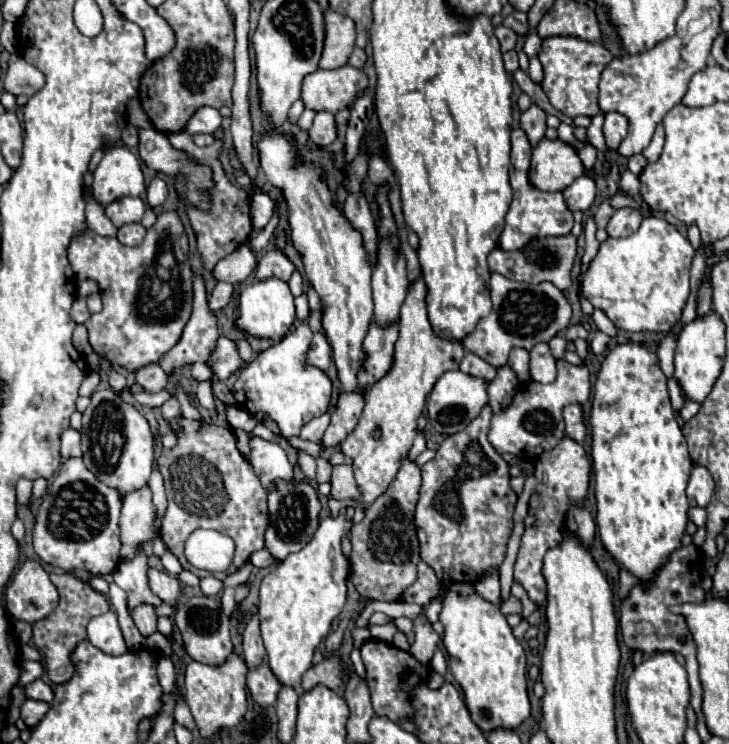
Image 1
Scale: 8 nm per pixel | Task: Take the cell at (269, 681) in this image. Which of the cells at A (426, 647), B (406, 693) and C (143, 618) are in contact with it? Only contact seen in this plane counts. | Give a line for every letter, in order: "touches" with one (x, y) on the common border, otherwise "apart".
A: apart
B: apart
C: apart

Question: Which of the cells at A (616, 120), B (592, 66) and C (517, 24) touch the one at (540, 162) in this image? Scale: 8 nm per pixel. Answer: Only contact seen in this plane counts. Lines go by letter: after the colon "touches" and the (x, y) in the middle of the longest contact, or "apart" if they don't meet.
A: apart
B: apart
C: apart

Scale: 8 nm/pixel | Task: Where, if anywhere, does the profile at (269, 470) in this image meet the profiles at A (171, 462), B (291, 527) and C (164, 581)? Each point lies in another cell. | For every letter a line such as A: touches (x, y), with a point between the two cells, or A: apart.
A: touches (258, 477)
B: touches (276, 484)
C: apart

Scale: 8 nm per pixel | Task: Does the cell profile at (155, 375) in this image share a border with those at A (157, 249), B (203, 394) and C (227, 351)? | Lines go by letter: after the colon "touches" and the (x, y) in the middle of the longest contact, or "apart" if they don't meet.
A: touches (145, 365)
B: apart
C: apart

